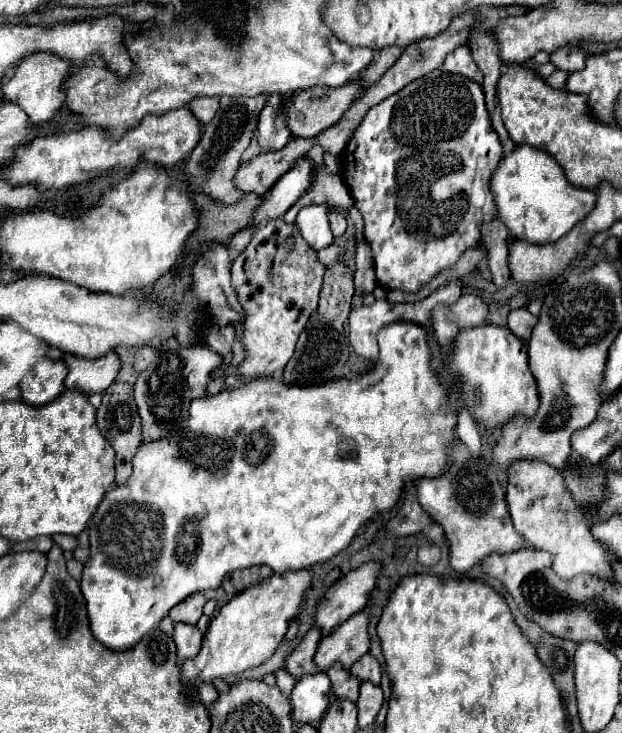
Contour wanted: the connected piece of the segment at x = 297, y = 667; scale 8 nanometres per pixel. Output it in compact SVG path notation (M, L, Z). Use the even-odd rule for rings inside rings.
M311 629L301 643L285 657L285 665L283 669L293 675L293 677L303 677L307 673L315 673L315 663L313 663L313 655L315 655L315 647L319 643L321 635L317 629Z

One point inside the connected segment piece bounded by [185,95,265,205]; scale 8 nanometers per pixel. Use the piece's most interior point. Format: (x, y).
(212, 166)

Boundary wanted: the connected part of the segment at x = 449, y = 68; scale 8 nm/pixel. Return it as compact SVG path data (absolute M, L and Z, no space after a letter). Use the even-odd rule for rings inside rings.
M461 45L455 51L451 51L451 55L447 55L443 61L443 69L447 73L463 75L475 83L483 83L483 73L477 69L475 61L471 59L471 51L467 45Z

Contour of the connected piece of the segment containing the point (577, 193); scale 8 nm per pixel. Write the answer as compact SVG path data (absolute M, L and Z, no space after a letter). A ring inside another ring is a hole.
M517 145L507 157L501 159L491 183L499 217L507 225L513 239L531 245L557 243L579 221L583 221L595 207L597 195L567 183L563 169L545 151Z

